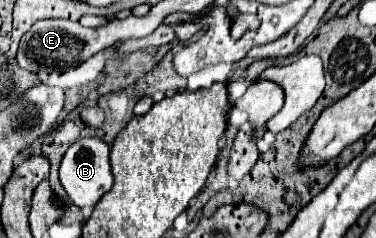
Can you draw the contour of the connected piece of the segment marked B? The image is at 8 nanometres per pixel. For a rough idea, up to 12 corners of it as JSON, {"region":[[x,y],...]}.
{"region":[[81,138],[63,156],[61,184],[79,208],[111,190],[109,146]]}

